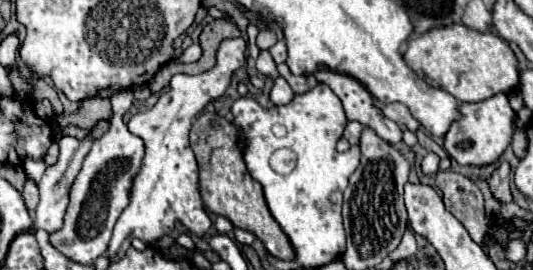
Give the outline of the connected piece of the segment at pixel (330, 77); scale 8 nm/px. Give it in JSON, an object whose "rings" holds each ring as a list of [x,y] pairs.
{"rings":[[[327,68],[313,72],[313,76],[319,82],[325,82],[327,86],[331,86],[331,90],[341,98],[347,120],[357,120],[363,126],[373,128],[383,140],[391,144],[397,144],[401,140],[403,136],[401,128],[393,120],[387,120],[383,116],[383,112],[375,106],[373,96],[359,80],[351,78],[349,74],[329,72]]]}

